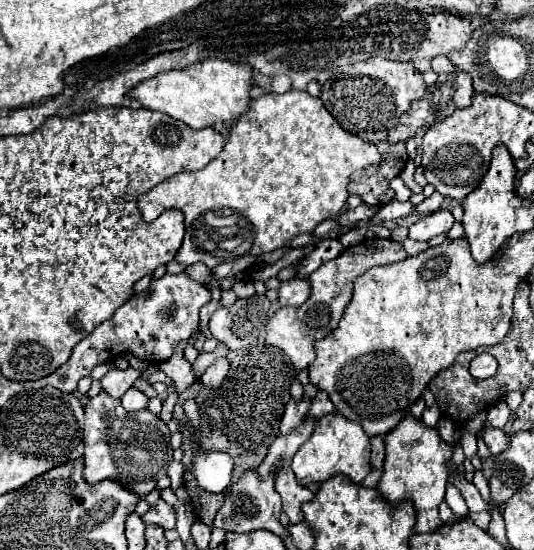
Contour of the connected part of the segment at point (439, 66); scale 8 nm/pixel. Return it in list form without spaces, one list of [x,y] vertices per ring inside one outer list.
[[[439,55],[439,57],[435,57],[433,61],[431,61],[431,67],[433,67],[433,71],[439,75],[439,73],[453,73],[455,71],[455,67],[451,65],[451,61],[445,57],[445,55]]]

